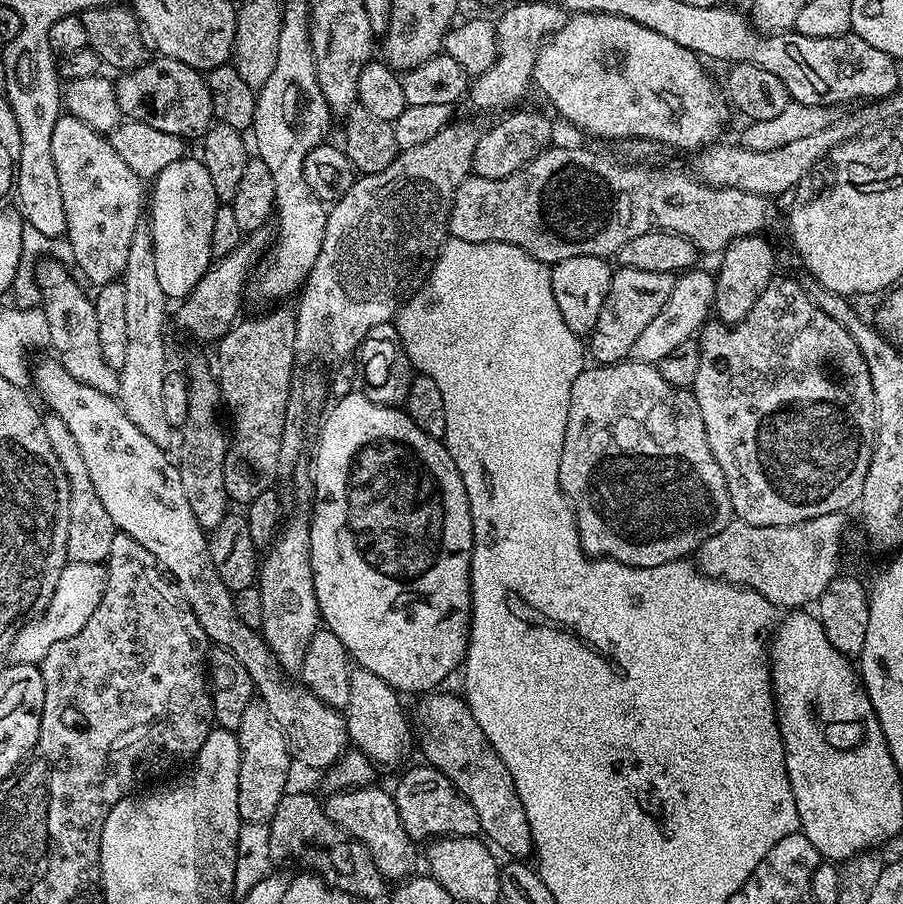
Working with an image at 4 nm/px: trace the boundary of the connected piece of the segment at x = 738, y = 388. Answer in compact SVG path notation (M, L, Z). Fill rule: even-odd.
M776 278L766 286L754 302L753 308L741 321L731 326L721 322L705 323L698 333L698 339L698 378L694 378L690 391L702 410L710 450L718 466L722 466L722 474L728 483L735 519L744 520L754 526L794 526L805 524L807 520L813 520L822 514L843 513L844 508L850 507L851 504L853 507L862 494L862 482L866 482L866 470L872 461L872 445L876 443L876 399L874 386L870 382L870 370L862 358L862 350L858 350L852 335L838 322L834 322L830 314L820 309L810 292L807 292L798 281Z

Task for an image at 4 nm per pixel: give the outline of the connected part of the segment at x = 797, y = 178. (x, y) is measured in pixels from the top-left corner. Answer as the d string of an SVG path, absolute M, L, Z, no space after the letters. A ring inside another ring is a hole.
M860 112L857 116L838 118L831 127L820 130L818 134L807 136L799 142L786 142L786 146L778 146L778 150L746 150L739 143L724 144L717 142L699 149L695 153L696 168L694 172L699 179L706 184L712 184L716 188L737 188L753 192L759 196L776 198L779 192L791 193L801 180L805 179L813 171L812 167L820 159L827 157L833 148L837 148L844 140L852 140L861 135L869 126L877 123L876 116L872 112Z

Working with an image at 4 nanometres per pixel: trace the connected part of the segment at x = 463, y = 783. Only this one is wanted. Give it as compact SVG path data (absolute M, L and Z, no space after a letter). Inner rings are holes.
M445 690L425 692L416 704L414 720L418 725L418 748L424 751L429 765L439 768L446 778L450 778L457 790L474 806L478 814L480 831L497 849L509 852L512 858L528 858L533 855L530 822L526 822L526 810L522 810L522 800L506 770L506 762L498 758L494 746L482 734L482 726L474 722L474 714L467 700Z

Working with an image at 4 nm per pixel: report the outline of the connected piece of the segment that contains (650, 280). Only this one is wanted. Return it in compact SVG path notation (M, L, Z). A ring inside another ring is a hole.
M617 267L612 273L602 314L598 314L598 322L590 334L591 359L593 356L596 364L618 364L621 360L629 359L634 342L638 342L638 334L642 334L642 330L646 330L646 326L658 318L675 285L676 280L671 272L653 274L651 270Z

